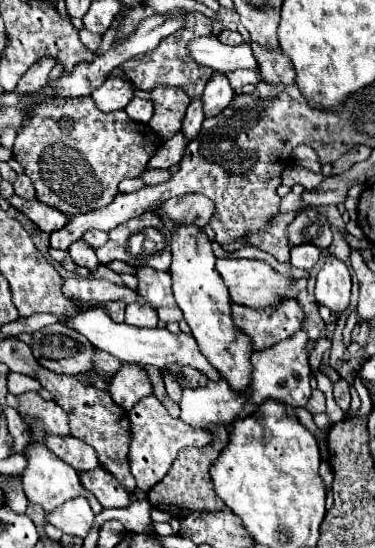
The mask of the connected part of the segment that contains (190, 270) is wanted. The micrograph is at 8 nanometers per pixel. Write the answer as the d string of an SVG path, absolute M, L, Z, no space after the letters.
M177 226L173 232L173 262L171 262L171 276L173 276L173 294L177 306L181 308L185 322L191 328L193 338L197 340L199 348L203 350L205 358L213 364L215 370L229 382L229 386L241 394L245 394L251 386L253 374L253 344L249 334L239 330L233 324L231 308L233 300L229 290L225 290L225 282L215 268L215 256L211 250L211 240L205 236L203 230L195 226Z

